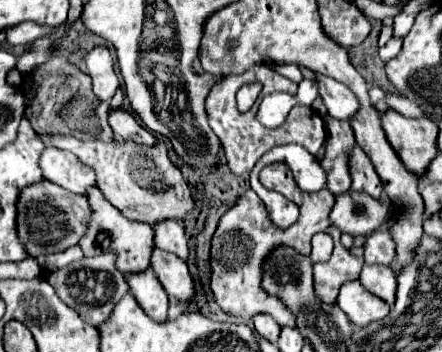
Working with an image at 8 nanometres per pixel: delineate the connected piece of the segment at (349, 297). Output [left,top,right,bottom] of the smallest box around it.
[338,280,390,328]

